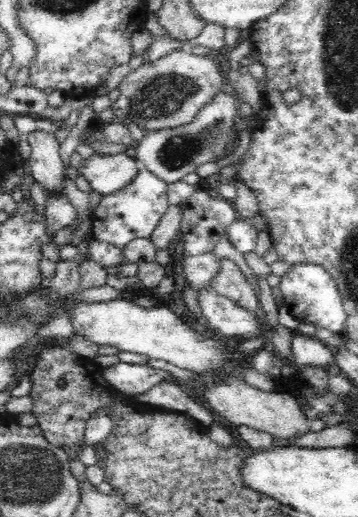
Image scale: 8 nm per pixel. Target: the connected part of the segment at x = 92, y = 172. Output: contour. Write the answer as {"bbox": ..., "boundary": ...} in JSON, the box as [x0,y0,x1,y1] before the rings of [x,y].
{"bbox":[79,153,141,195],"boundary":[[[125,153],[93,154],[79,167],[79,173],[93,191],[107,195],[122,190],[137,175],[141,163]]]}

